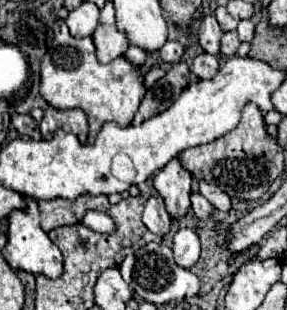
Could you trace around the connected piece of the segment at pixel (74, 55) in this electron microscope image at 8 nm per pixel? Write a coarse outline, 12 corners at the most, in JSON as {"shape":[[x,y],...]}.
{"shape":[[53,23],[41,97],[83,109],[89,143],[127,127],[147,93],[125,57],[101,65],[93,39]]}

